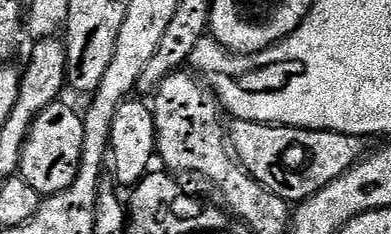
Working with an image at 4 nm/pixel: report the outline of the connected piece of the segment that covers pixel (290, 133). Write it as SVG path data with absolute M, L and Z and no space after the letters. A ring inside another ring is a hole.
M236 120L233 125L230 140L244 169L264 187L289 202L303 202L318 194L330 186L330 182L342 178L342 174L359 164L366 152L365 141L358 136L309 128L253 124L247 120Z

